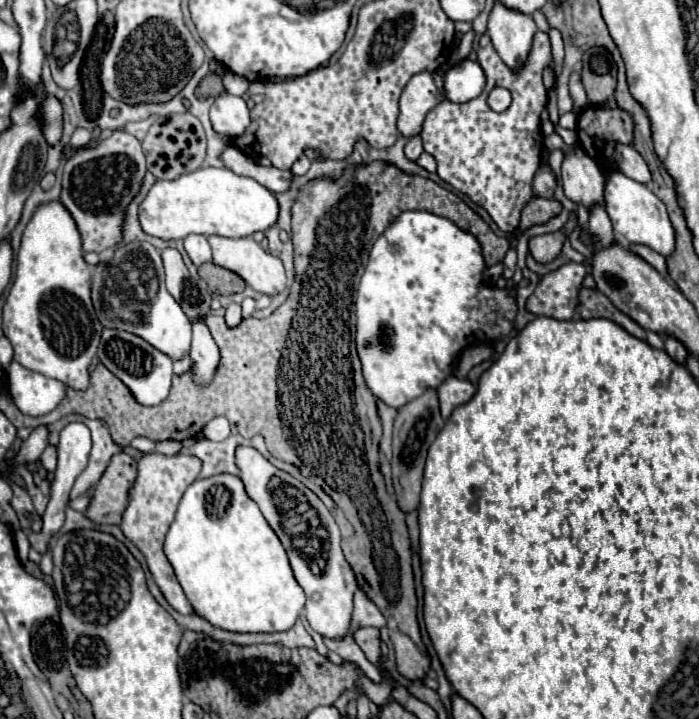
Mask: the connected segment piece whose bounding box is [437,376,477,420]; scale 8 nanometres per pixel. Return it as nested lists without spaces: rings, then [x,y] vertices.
[[[455,376],[447,378],[441,386],[439,386],[439,406],[441,406],[441,416],[447,420],[449,414],[453,412],[453,408],[457,408],[459,404],[465,404],[473,398],[475,394],[475,386],[469,380],[459,380]]]

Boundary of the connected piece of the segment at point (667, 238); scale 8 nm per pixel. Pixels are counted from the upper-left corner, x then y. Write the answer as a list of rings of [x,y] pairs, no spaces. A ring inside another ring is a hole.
[[[601,170],[605,176],[605,212],[609,214],[615,234],[625,238],[629,244],[643,244],[663,256],[669,256],[675,250],[675,230],[667,216],[665,204],[649,190],[647,184],[625,178],[619,170]]]

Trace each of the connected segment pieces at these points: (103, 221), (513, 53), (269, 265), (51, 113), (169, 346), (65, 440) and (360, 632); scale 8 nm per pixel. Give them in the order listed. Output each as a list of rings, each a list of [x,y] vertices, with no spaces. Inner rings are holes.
[[[113,130],[113,134],[99,146],[79,150],[65,162],[59,200],[77,224],[85,252],[105,252],[121,240],[123,212],[139,192],[145,172],[147,168],[141,142],[125,130]]]
[[[495,2],[491,18],[489,18],[487,34],[491,36],[491,42],[499,58],[511,70],[517,72],[527,62],[535,32],[537,32],[537,26],[531,16],[513,12],[505,8],[503,4]]]
[[[209,236],[207,238],[213,248],[213,262],[221,268],[227,268],[241,276],[247,286],[251,286],[255,292],[275,296],[285,290],[285,268],[277,256],[263,250],[259,242],[249,238],[221,238],[221,236]]]
[[[47,94],[47,100],[43,104],[43,132],[47,142],[53,146],[61,138],[61,104],[55,96]]]
[[[131,242],[119,250],[115,250],[115,256],[109,260],[109,264],[105,264],[105,262],[97,264],[91,296],[93,296],[93,306],[97,312],[97,318],[105,328],[119,328],[119,330],[137,334],[143,340],[147,340],[151,346],[155,346],[159,352],[167,354],[171,360],[181,360],[189,352],[189,348],[191,348],[191,322],[185,316],[185,312],[181,310],[181,306],[167,292],[161,254],[149,242]]]
[[[71,422],[67,424],[63,430],[61,430],[61,440],[59,440],[59,446],[57,446],[57,456],[59,456],[59,462],[57,462],[57,470],[55,470],[55,480],[51,484],[51,496],[49,496],[49,504],[47,504],[47,510],[43,514],[43,530],[41,532],[33,532],[29,534],[29,542],[35,550],[39,552],[45,552],[47,550],[47,542],[49,538],[59,532],[59,528],[63,526],[65,522],[65,508],[69,504],[69,492],[73,488],[73,482],[75,478],[85,470],[87,466],[87,458],[89,458],[89,450],[91,450],[91,434],[89,434],[89,428],[85,424],[79,424],[79,422]]]
[[[363,626],[363,628],[357,628],[355,634],[353,634],[355,642],[359,644],[359,648],[365,652],[367,660],[371,660],[373,664],[379,664],[379,630],[377,628],[371,628],[371,626]]]

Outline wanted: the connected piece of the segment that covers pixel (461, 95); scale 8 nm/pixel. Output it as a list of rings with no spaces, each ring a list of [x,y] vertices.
[[[461,60],[445,74],[445,92],[451,102],[469,102],[485,88],[485,72],[479,62]]]

